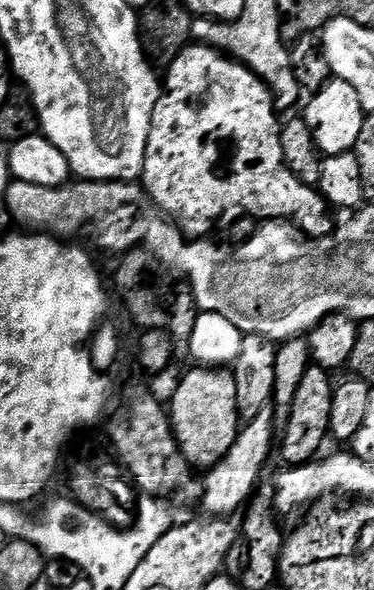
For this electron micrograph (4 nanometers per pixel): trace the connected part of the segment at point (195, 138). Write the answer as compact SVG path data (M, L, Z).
M190 43L182 49L181 54L174 61L168 62L169 78L164 78L163 92L151 119L151 131L147 139L147 151L145 152L145 166L140 175L145 192L152 199L153 204L170 218L174 225L190 239L205 239L210 236L213 224L224 215L228 209L242 209L242 214L248 215L254 219L267 221L284 221L292 223L306 237L321 237L324 233L330 232L331 220L329 221L330 206L324 197L312 185L304 185L297 176L295 176L287 167L283 159L283 143L281 142L282 122L277 121L278 110L275 108L273 94L269 86L264 85L260 79L253 74L241 62L233 60L232 57L215 49L211 45L202 45L200 43Z

